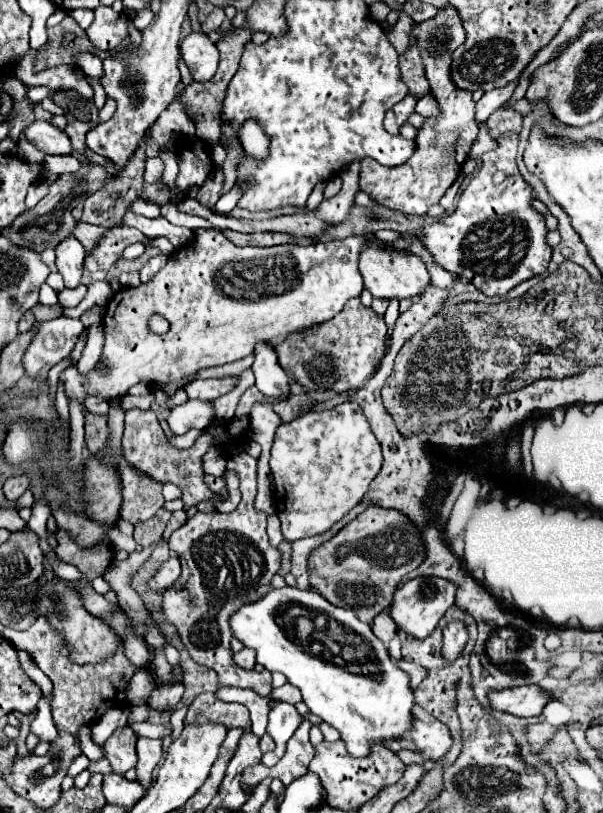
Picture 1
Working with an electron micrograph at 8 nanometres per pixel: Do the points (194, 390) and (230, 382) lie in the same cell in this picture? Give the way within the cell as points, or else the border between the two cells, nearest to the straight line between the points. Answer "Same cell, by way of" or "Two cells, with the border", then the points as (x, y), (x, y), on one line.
Same cell, by way of (211, 383)

